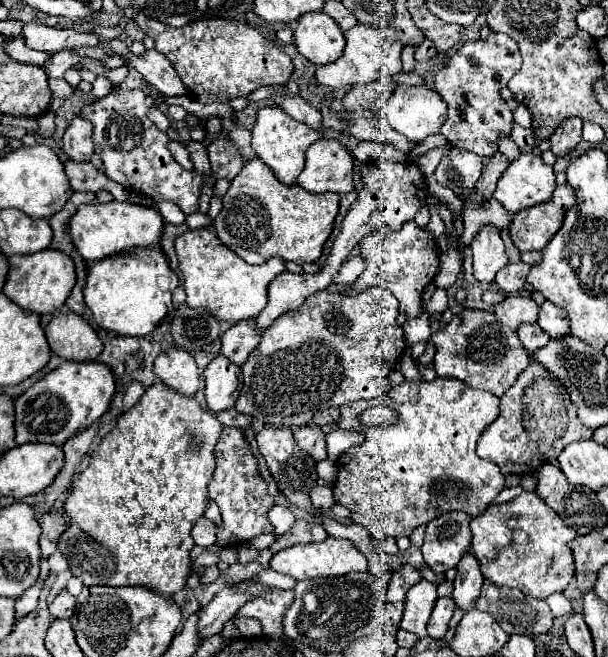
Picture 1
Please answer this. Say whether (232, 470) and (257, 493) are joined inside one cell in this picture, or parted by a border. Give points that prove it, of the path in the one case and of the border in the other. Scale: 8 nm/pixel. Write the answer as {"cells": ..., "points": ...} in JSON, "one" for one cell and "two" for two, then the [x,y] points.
{"cells":"one","points":[[255,493]]}

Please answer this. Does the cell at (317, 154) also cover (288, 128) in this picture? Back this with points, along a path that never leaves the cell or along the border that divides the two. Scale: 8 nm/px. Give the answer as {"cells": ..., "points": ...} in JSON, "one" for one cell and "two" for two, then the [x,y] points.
{"cells":"two","points":[[296,183],[299,174],[303,171],[309,146],[312,146],[322,137]]}

